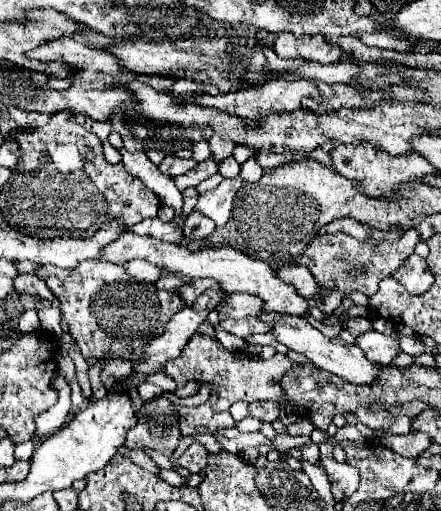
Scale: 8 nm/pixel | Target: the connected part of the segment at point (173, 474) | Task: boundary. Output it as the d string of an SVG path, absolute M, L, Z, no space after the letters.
M161 469L159 471L159 477L161 479L165 479L169 485L173 485L173 487L185 487L185 483L187 483L187 479L185 477L181 477L177 471L173 471L173 469Z

